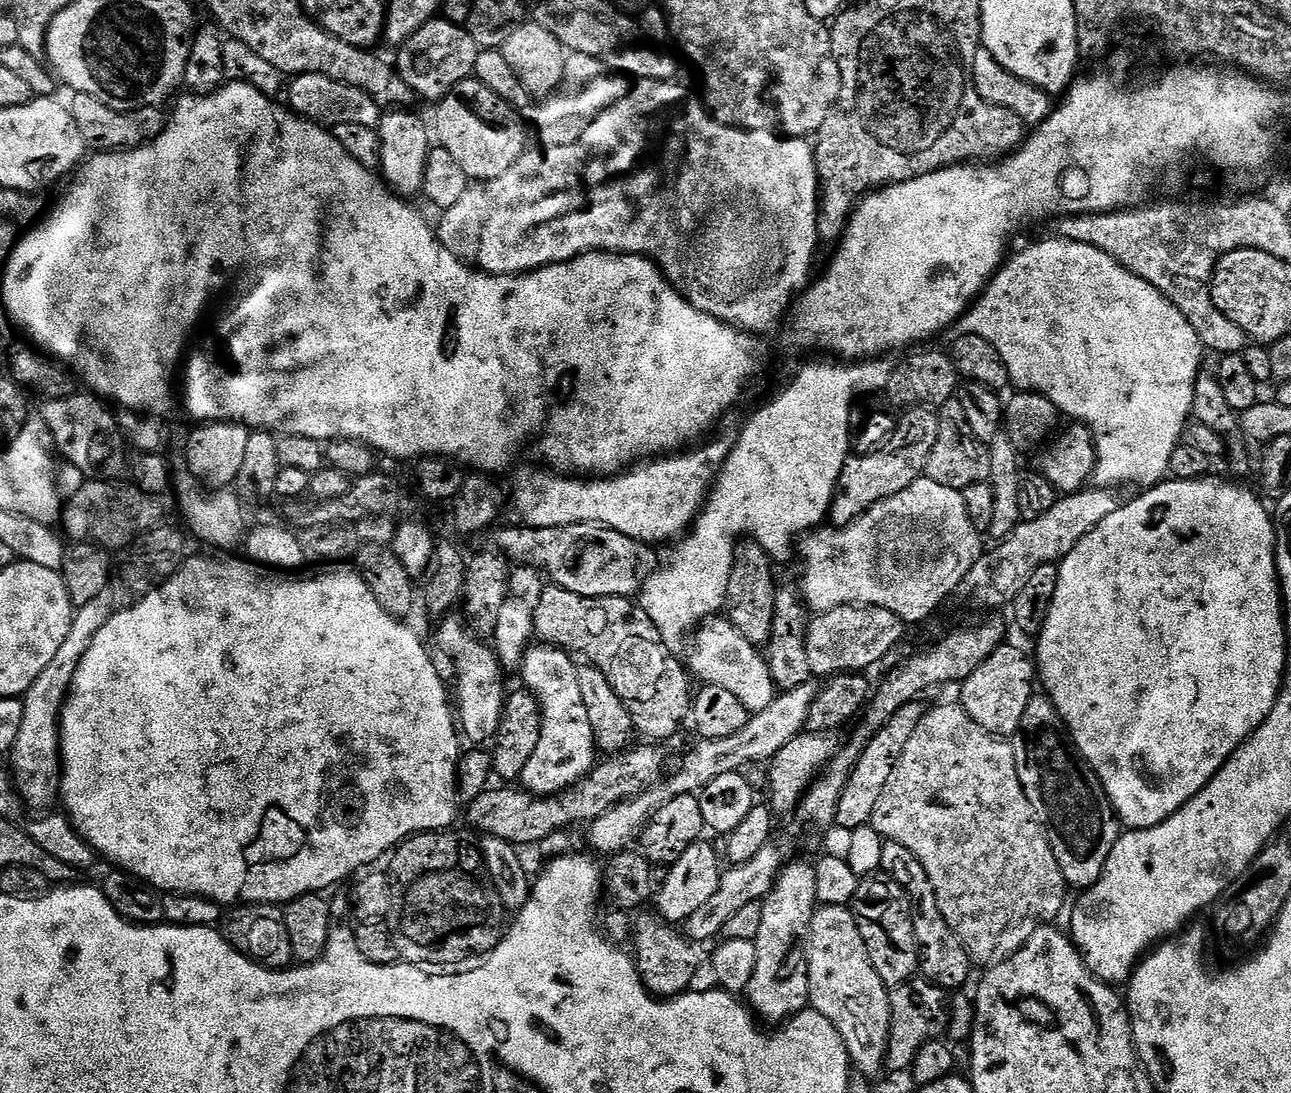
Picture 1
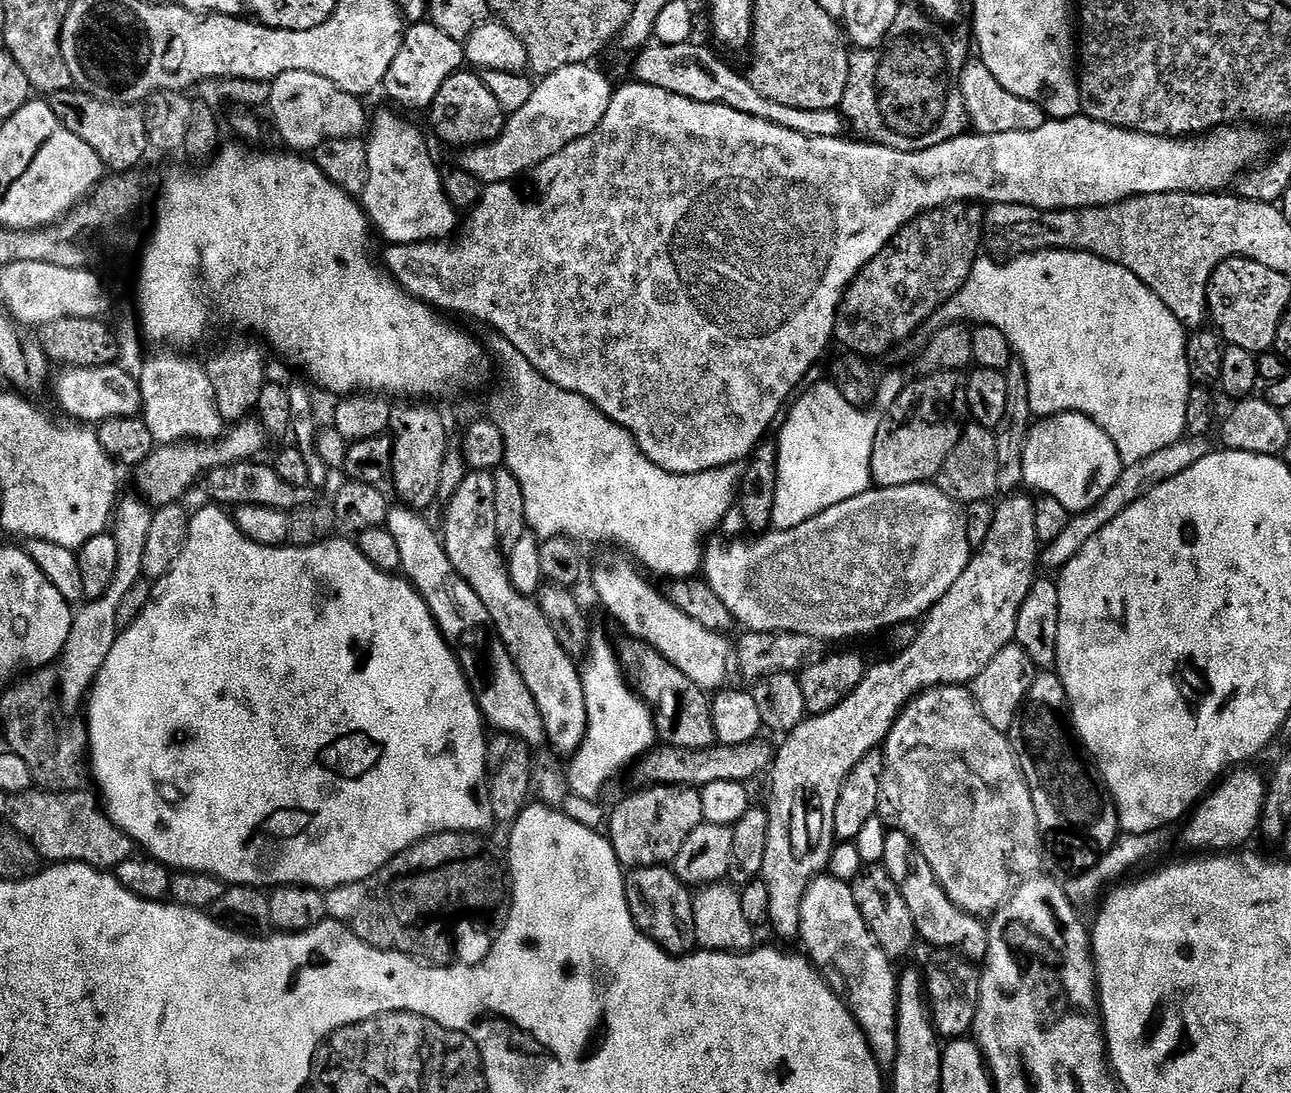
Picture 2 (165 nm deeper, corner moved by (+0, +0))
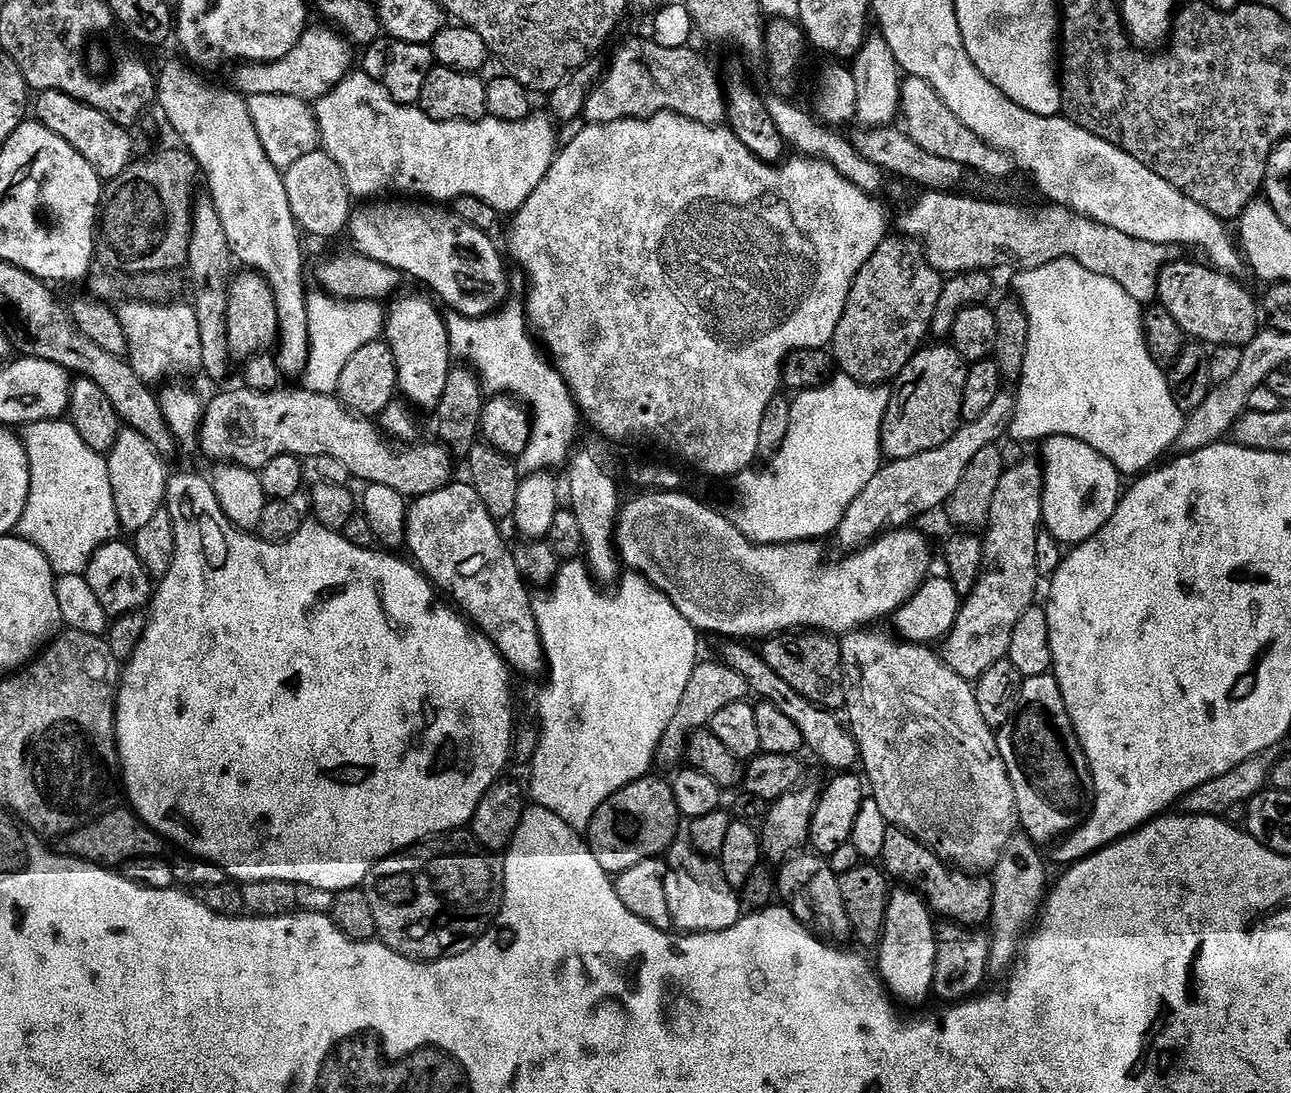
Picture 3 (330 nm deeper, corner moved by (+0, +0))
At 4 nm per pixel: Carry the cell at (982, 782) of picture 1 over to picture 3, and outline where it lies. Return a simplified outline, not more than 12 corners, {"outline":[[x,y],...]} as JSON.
{"outline":[[843,633],[850,732],[889,825],[995,869],[1016,795],[973,685]]}

